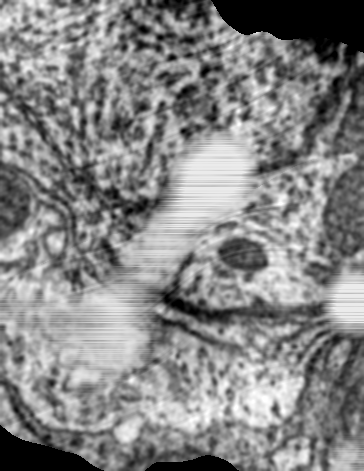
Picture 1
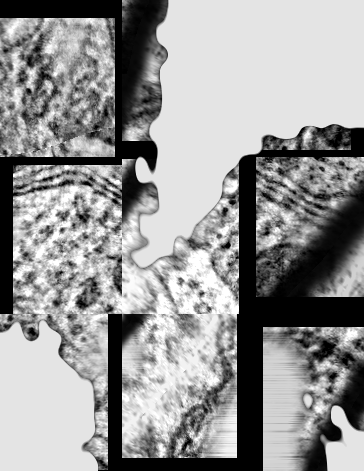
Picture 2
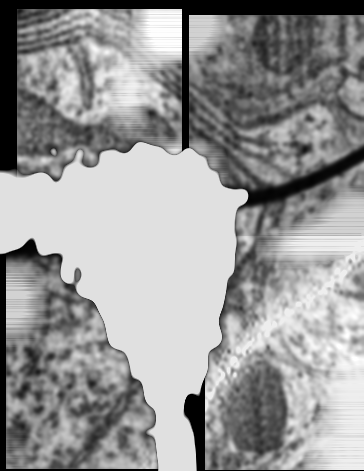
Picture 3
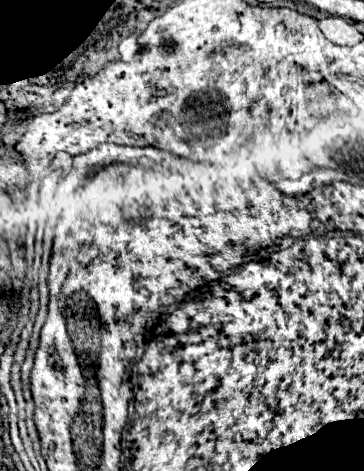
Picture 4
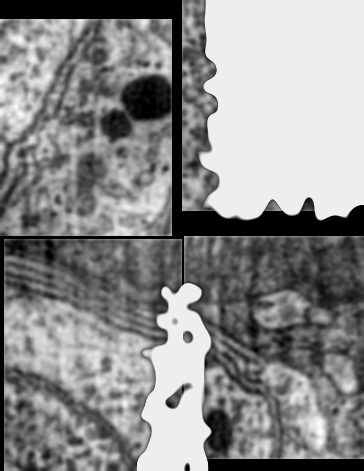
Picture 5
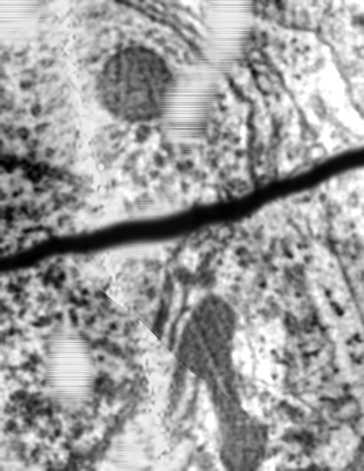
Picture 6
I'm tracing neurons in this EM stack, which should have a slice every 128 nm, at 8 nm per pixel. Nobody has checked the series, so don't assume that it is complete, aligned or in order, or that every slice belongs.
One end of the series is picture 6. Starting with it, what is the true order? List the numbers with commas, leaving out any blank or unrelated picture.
6, 2, 3, 1, 4, 5

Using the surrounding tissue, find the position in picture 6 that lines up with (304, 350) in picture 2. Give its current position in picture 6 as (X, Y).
(28, 172)

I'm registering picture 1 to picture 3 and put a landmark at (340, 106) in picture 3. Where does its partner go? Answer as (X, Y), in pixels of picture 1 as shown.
(298, 440)

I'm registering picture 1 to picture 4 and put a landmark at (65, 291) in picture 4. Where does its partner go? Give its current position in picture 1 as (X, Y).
(351, 249)

